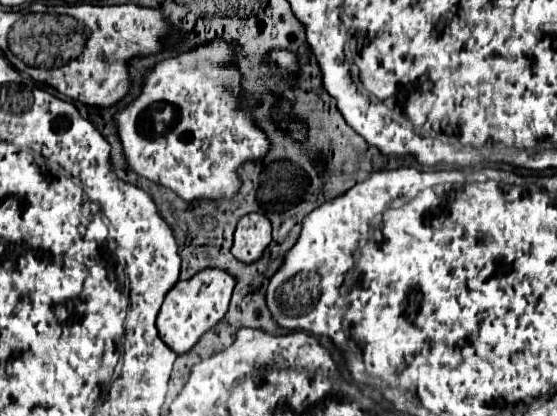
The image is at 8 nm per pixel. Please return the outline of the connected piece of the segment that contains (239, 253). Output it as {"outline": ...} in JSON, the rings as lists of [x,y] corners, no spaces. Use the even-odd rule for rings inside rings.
{"outline":[[[248,213],[238,221],[231,253],[240,261],[256,261],[270,243],[272,225],[266,215]]]}

